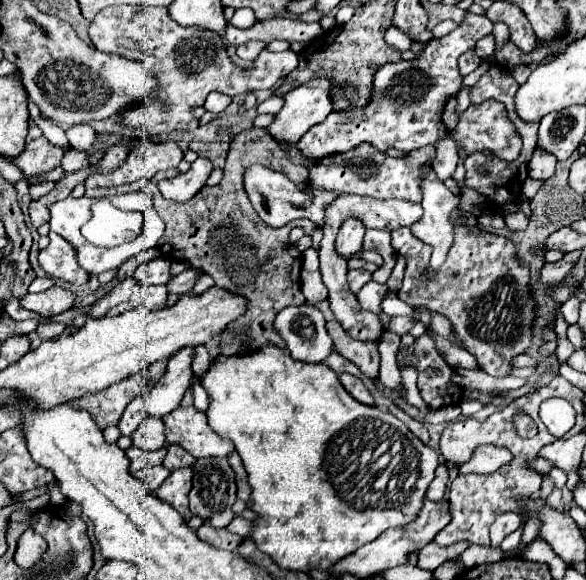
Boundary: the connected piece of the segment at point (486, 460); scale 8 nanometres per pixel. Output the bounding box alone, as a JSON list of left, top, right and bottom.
[459,446,511,474]

